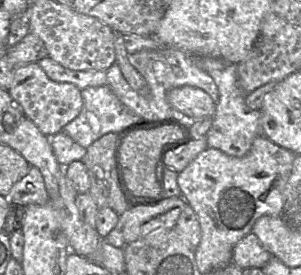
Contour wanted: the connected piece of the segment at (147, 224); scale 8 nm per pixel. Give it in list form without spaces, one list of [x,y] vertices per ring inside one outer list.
[[[182,196],[165,197],[132,205],[119,218],[119,228],[125,243],[139,240],[156,230],[174,228],[186,205]]]

